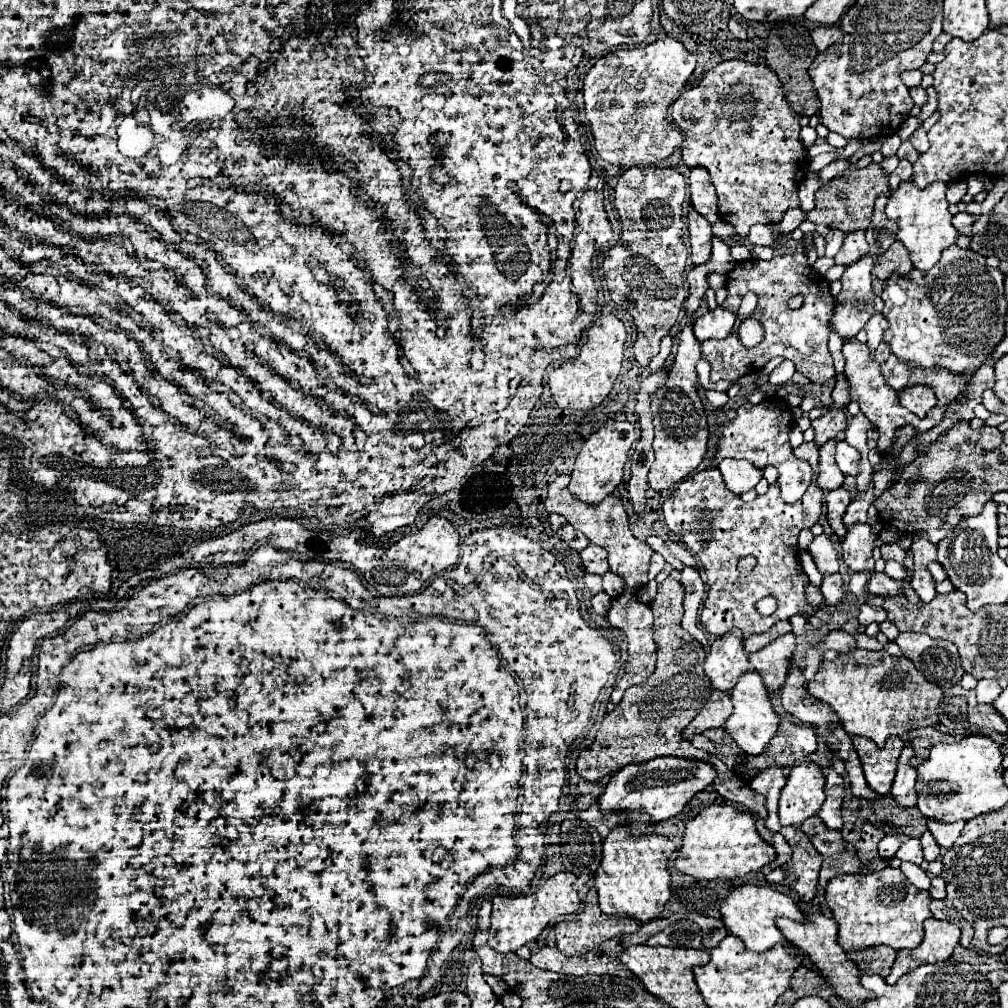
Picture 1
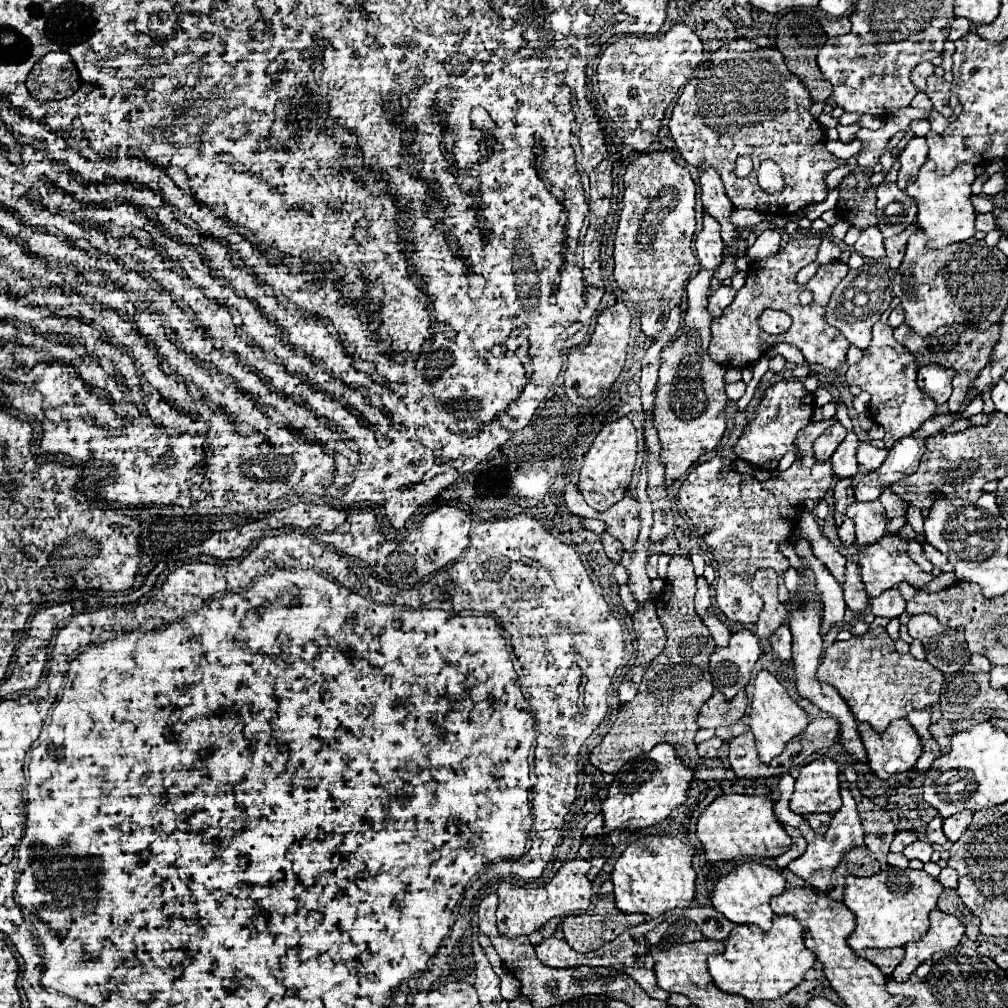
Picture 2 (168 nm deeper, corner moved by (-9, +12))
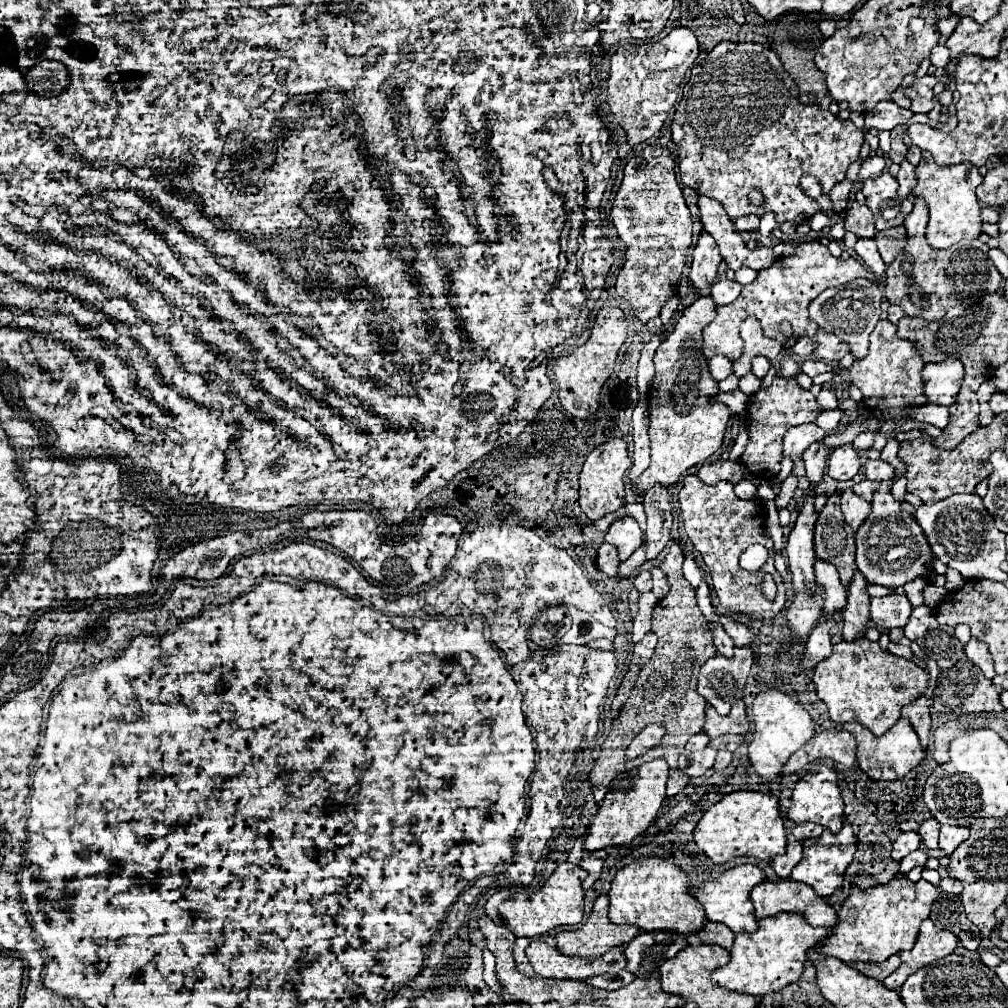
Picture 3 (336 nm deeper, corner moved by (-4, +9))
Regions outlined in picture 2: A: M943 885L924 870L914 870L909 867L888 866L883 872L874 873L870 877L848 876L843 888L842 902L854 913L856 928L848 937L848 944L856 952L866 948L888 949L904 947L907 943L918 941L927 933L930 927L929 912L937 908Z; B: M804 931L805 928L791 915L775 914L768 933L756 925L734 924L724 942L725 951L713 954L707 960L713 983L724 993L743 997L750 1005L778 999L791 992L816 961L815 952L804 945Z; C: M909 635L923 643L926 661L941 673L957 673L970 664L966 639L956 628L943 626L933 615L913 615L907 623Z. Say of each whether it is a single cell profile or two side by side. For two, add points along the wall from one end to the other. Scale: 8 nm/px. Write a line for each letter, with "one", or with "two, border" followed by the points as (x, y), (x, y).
A: one
B: one
C: one

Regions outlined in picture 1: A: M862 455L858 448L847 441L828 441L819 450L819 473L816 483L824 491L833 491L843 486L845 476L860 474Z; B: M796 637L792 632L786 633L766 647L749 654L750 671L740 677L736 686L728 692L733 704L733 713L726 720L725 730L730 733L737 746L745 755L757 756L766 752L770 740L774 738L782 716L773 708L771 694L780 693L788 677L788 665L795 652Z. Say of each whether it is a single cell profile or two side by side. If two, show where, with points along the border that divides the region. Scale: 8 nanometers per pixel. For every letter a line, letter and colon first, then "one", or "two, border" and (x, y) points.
A: two, border (837, 441), (835, 443), (834, 459), (839, 469), (845, 475)
B: two, border (751, 669), (761, 677), (764, 686), (771, 693)

